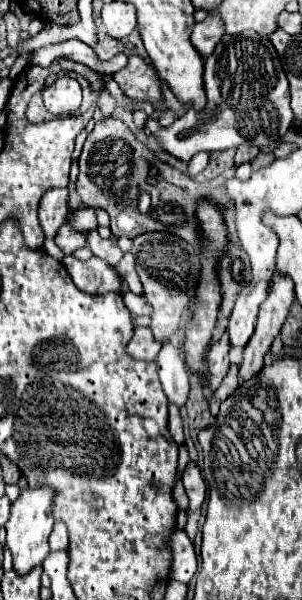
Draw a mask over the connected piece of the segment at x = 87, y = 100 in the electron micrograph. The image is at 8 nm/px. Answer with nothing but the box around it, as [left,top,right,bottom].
[71,72,99,115]

